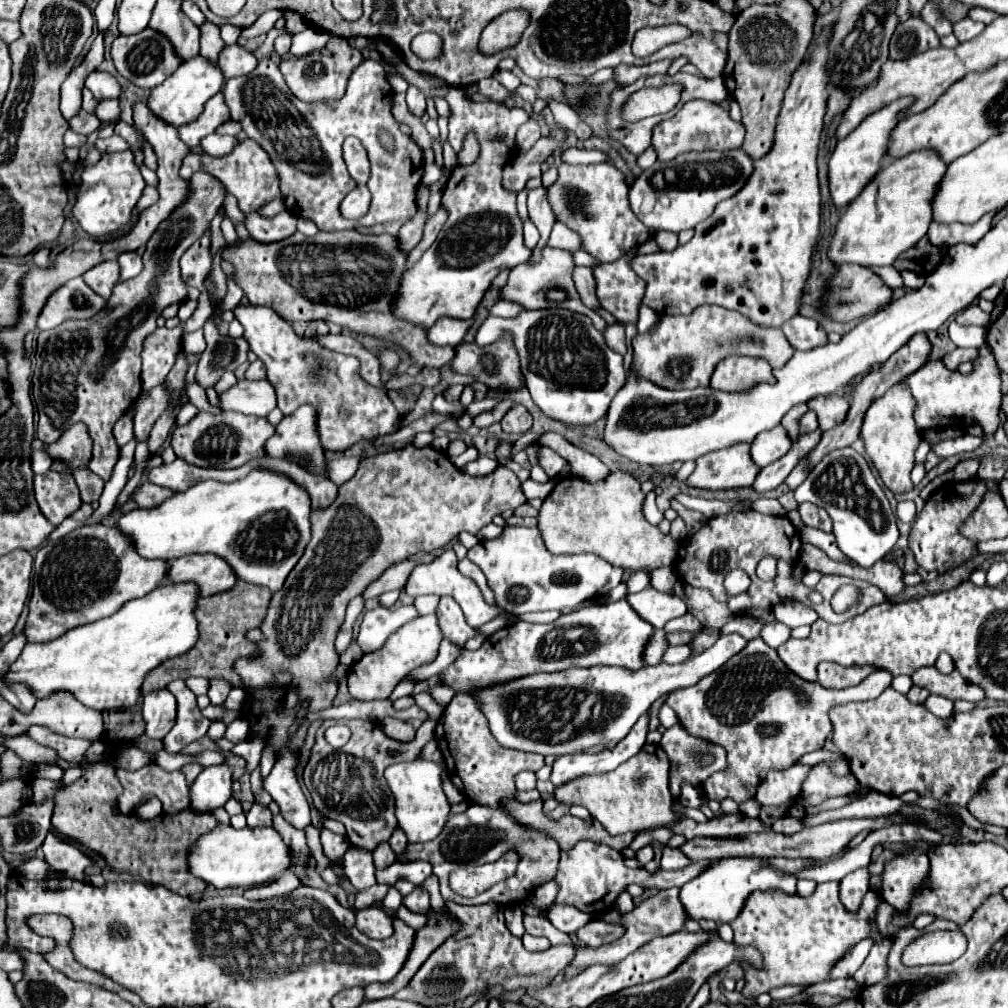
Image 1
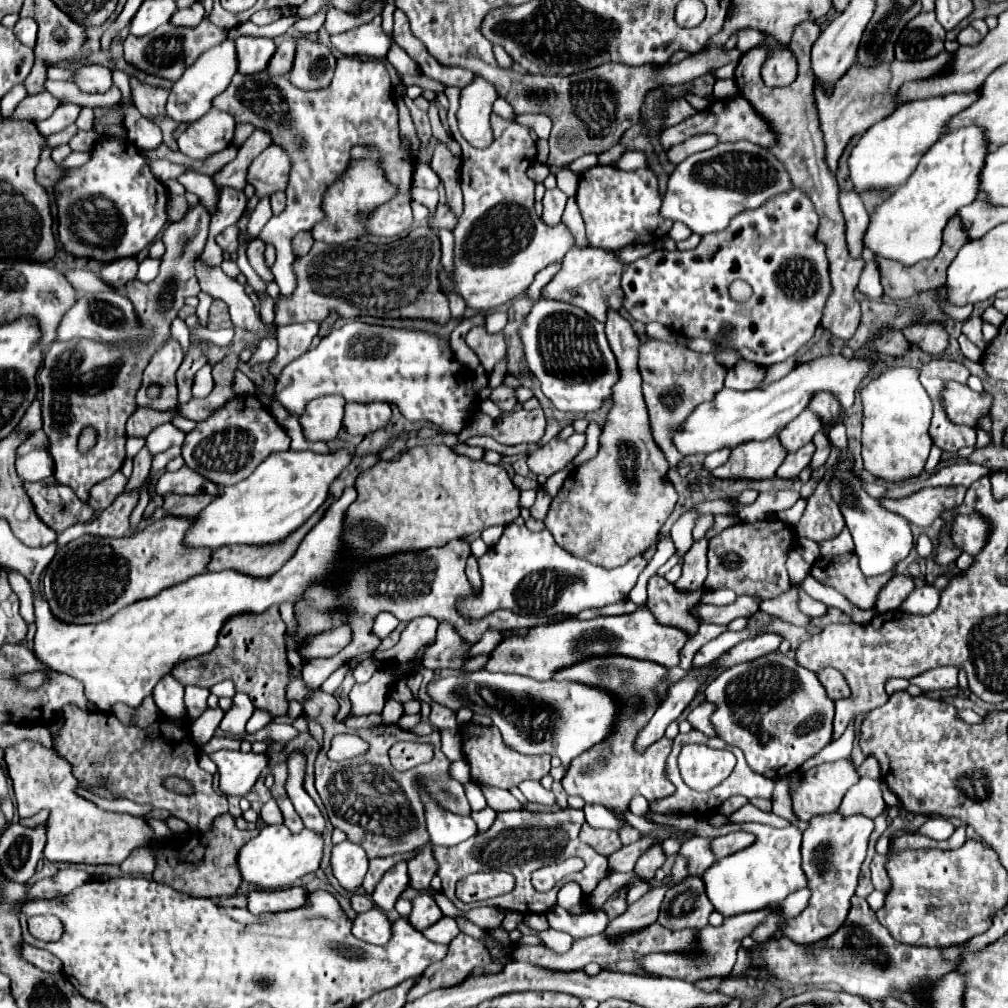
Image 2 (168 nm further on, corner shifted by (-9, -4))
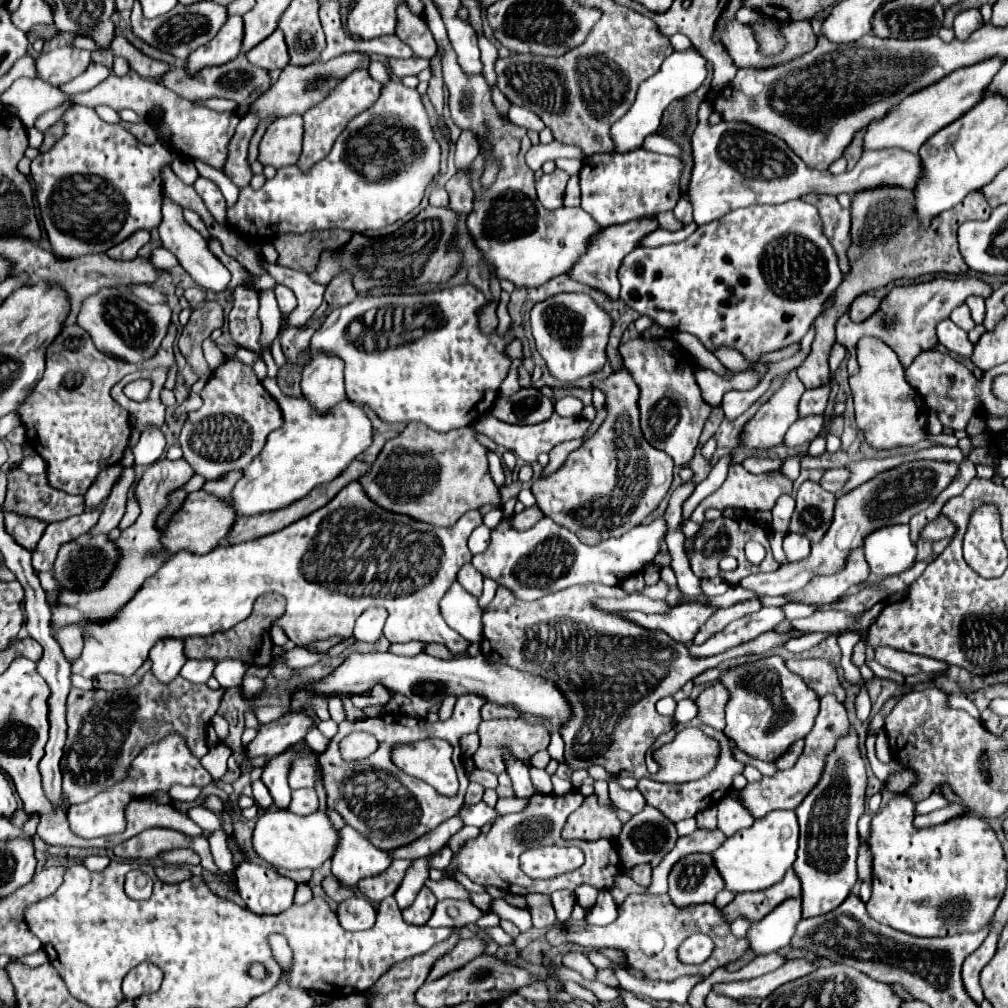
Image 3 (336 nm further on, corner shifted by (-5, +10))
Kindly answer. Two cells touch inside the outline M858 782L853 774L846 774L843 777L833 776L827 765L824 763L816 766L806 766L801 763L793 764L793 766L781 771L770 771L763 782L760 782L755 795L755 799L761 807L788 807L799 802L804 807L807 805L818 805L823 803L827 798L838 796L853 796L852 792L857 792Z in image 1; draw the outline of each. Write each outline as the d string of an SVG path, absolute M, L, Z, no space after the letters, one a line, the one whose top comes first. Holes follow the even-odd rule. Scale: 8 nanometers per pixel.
M801 763L781 771L770 771L760 782L755 799L761 807L788 807L798 801L799 794L811 767Z
M824 763L811 767L807 780L803 783L798 801L804 807L807 805L818 805L827 798L838 796L853 796L857 792L858 782L853 774L843 777L833 776Z

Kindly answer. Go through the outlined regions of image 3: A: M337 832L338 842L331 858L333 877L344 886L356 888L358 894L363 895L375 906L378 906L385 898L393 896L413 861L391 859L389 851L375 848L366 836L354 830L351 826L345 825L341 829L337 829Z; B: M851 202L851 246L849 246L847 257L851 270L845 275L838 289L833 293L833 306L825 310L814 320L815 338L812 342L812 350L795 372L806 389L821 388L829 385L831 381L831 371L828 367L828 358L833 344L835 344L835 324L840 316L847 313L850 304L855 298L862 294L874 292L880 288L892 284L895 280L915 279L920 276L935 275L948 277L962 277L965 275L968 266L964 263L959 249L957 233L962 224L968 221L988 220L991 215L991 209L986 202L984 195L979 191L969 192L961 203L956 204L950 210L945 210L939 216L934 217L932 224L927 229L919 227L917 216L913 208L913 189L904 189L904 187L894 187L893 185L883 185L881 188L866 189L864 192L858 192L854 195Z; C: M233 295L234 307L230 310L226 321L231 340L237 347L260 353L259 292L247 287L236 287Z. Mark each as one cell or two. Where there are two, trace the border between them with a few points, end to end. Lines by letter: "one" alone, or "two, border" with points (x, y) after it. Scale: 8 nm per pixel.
A: two, border (393, 859), (387, 868), (363, 878), (356, 887)
B: one
C: one

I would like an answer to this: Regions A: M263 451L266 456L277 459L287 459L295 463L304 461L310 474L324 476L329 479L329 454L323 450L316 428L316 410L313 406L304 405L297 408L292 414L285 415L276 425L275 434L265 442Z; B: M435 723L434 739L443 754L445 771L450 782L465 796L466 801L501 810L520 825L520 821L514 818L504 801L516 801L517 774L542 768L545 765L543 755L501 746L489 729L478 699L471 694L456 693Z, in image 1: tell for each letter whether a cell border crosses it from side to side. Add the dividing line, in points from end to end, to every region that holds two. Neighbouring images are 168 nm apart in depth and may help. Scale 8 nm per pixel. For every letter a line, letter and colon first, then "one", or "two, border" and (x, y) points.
A: one
B: one

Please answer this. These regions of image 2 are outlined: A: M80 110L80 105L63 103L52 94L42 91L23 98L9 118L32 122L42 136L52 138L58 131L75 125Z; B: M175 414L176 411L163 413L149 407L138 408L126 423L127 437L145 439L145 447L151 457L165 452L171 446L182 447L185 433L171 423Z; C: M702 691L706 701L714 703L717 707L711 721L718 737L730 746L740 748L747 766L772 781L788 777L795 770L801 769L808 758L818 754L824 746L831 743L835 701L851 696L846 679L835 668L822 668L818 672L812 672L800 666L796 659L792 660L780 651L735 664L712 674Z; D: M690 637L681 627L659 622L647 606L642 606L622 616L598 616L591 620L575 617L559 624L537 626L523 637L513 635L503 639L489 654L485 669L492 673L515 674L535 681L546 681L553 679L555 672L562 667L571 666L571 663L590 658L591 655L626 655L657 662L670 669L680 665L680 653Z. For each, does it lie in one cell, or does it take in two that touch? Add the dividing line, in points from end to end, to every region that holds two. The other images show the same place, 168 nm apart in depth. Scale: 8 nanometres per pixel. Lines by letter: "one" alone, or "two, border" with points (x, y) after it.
A: two, border (63, 105), (60, 105), (46, 119), (34, 124)
B: two, border (170, 422), (166, 421), (157, 425), (146, 438)
C: two, border (815, 672), (825, 693), (835, 700)
D: one

